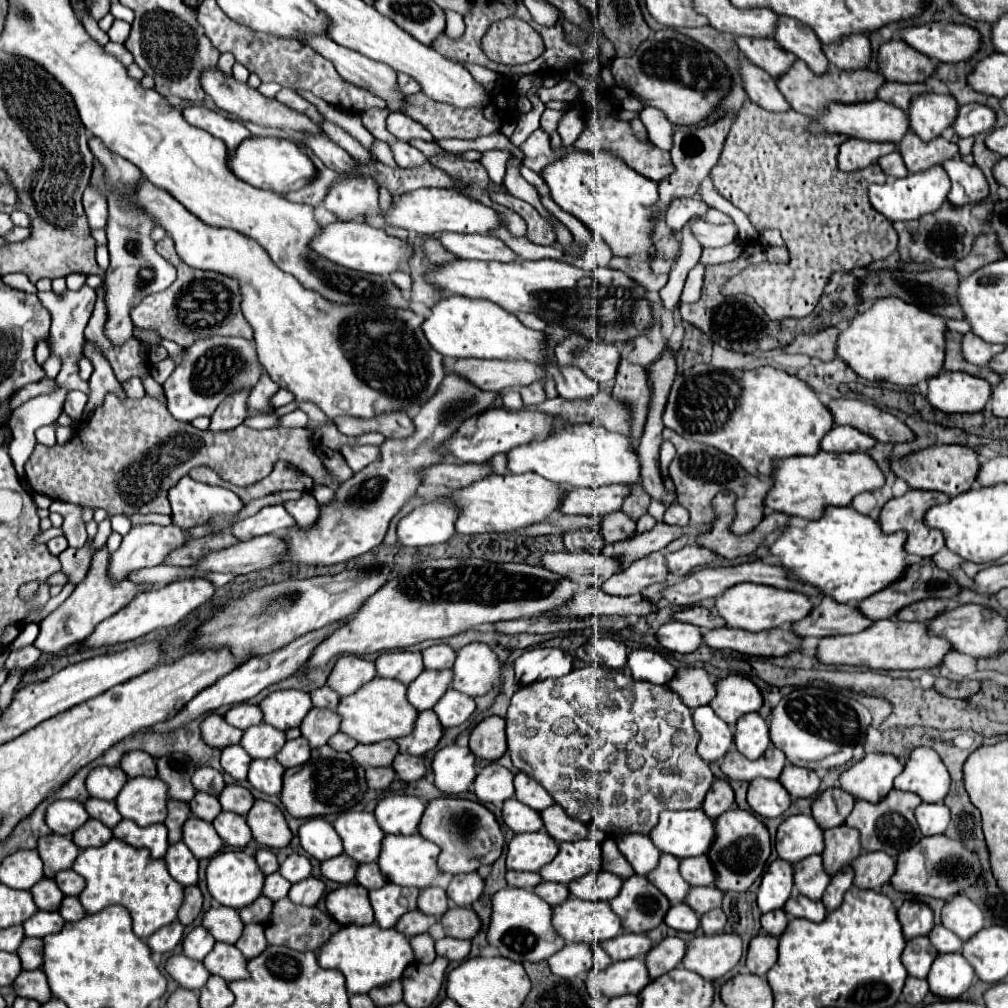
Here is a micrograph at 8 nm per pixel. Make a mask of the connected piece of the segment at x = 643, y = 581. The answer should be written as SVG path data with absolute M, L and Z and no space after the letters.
M654 552L654 554L648 554L646 558L640 558L630 568L608 578L602 584L602 590L606 594L632 596L632 594L638 594L656 582L666 582L668 574L670 572L666 566L664 552Z

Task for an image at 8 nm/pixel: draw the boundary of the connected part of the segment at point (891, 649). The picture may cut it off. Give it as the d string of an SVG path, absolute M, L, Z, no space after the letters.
M888 618L874 622L868 630L858 632L854 636L822 638L816 656L822 664L834 664L834 666L850 664L850 666L866 666L870 670L916 670L916 668L938 668L950 650L952 644L946 638L932 636L926 624Z

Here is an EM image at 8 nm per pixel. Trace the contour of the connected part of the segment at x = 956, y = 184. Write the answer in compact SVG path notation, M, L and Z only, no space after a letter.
M962 158L946 160L942 168L948 172L952 180L952 190L948 194L948 200L954 206L964 206L964 204L980 204L982 200L988 198L988 182L978 166L966 164Z

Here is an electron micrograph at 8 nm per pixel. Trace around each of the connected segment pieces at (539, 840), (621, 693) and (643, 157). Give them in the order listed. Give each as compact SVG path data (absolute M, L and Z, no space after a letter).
M546 830L516 834L508 844L506 866L508 870L538 872L550 864L558 852L558 844L546 834Z
M586 664L584 668L576 668L566 676L548 678L542 682L522 686L512 696L512 702L510 702L510 708L506 714L506 740L508 740L508 754L512 758L512 764L520 772L524 772L530 778L534 778L536 782L540 782L546 788L546 792L554 798L554 802L560 804L570 818L580 820L584 824L596 824L608 836L622 836L628 832L648 834L648 830L656 826L660 812L700 808L704 802L704 796L714 780L714 776L708 768L708 762L704 762L696 752L698 732L694 730L694 724L692 724L692 710L688 706L684 706L682 700L678 698L678 694L674 694L668 686L658 686L652 682L638 682L626 670L606 670L602 666Z
M586 114L586 120L584 120L584 130L582 134L578 136L578 140L574 142L574 148L576 150L582 150L582 152L610 152L614 154L616 158L620 158L626 166L630 166L632 170L640 172L642 176L654 180L654 182L660 182L664 178L668 178L672 172L674 172L674 164L670 164L670 154L660 150L658 146L654 146L652 142L642 142L630 122L626 120L618 120L616 116L598 116L598 114Z

